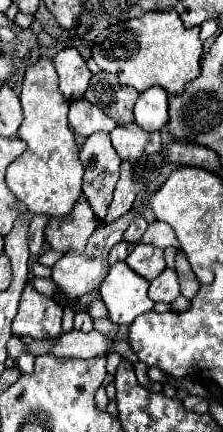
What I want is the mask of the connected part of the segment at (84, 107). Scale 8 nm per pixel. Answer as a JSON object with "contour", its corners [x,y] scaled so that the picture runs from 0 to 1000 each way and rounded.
{"contour":[[[386,227],[314,236],[305,282],[341,310],[404,315],[422,306],[502,306],[520,296],[520,278],[448,259],[430,241],[404,241]]]}

